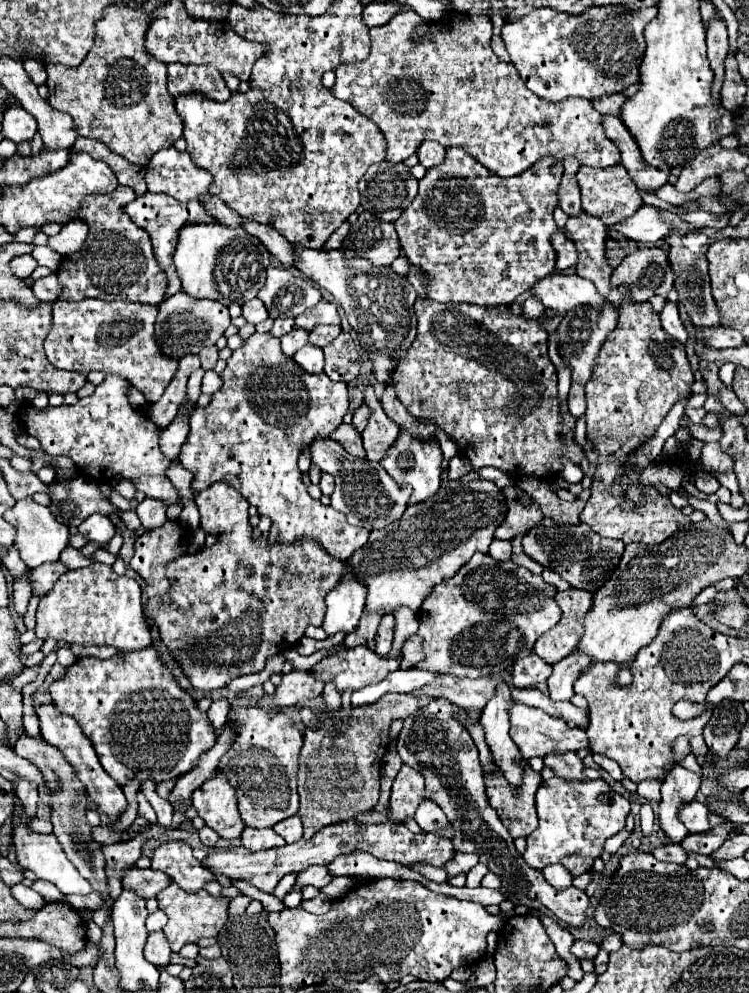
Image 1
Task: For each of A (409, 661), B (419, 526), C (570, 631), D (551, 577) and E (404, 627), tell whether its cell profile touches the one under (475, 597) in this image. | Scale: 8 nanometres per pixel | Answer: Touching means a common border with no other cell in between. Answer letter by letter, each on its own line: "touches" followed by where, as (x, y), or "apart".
A: touches (422, 648)
B: touches (448, 577)
C: touches (554, 625)
D: touches (549, 584)
E: touches (419, 621)

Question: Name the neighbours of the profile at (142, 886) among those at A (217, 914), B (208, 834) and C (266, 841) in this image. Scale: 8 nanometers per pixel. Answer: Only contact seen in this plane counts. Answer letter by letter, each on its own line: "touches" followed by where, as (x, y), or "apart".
A: touches (164, 888)
B: apart
C: apart

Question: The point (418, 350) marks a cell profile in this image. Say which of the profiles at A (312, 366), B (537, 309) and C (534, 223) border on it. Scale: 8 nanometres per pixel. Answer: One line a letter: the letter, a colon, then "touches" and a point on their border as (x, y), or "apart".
A: apart
B: touches (531, 317)
C: touches (467, 302)

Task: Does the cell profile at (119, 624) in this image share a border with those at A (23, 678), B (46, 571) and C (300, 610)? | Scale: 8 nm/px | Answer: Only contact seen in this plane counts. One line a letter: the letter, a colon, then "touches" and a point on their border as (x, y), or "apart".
A: apart
B: touches (54, 583)
C: touches (146, 623)

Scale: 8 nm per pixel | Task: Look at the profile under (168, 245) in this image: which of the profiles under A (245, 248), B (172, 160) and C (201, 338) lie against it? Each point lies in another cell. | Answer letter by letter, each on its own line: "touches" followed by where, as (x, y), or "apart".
A: touches (176, 245)
B: touches (173, 196)
C: touches (174, 293)

